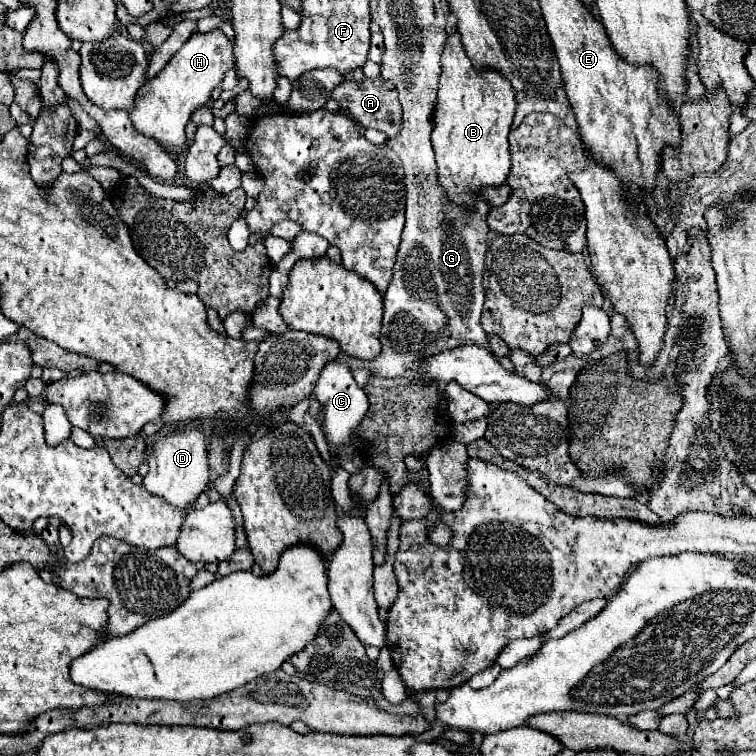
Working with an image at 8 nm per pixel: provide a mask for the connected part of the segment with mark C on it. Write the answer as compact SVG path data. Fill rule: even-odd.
M330 362L326 364L326 368L320 372L320 378L316 382L314 388L314 396L320 404L320 428L326 436L326 442L330 446L334 446L336 450L340 450L346 444L352 444L352 436L354 436L354 428L362 422L366 410L368 410L368 398L364 394L362 388L358 388L358 384L352 378L352 372L346 364L342 362Z

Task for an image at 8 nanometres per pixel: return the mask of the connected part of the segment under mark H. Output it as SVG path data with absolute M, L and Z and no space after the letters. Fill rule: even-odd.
M210 30L206 34L194 32L172 60L138 90L134 108L130 110L136 116L138 132L160 144L170 144L172 150L184 148L188 142L186 126L190 114L210 100L212 90L220 86L224 72L230 68L234 68L232 42L222 34L222 30Z

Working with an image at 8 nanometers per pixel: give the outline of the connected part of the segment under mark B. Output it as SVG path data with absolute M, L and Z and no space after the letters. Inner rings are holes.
M458 30L448 34L440 58L442 74L438 82L438 104L432 130L438 180L452 202L472 206L482 186L498 186L506 182L510 170L508 132L516 112L516 94L508 78L498 70L474 68L472 60L464 52Z

